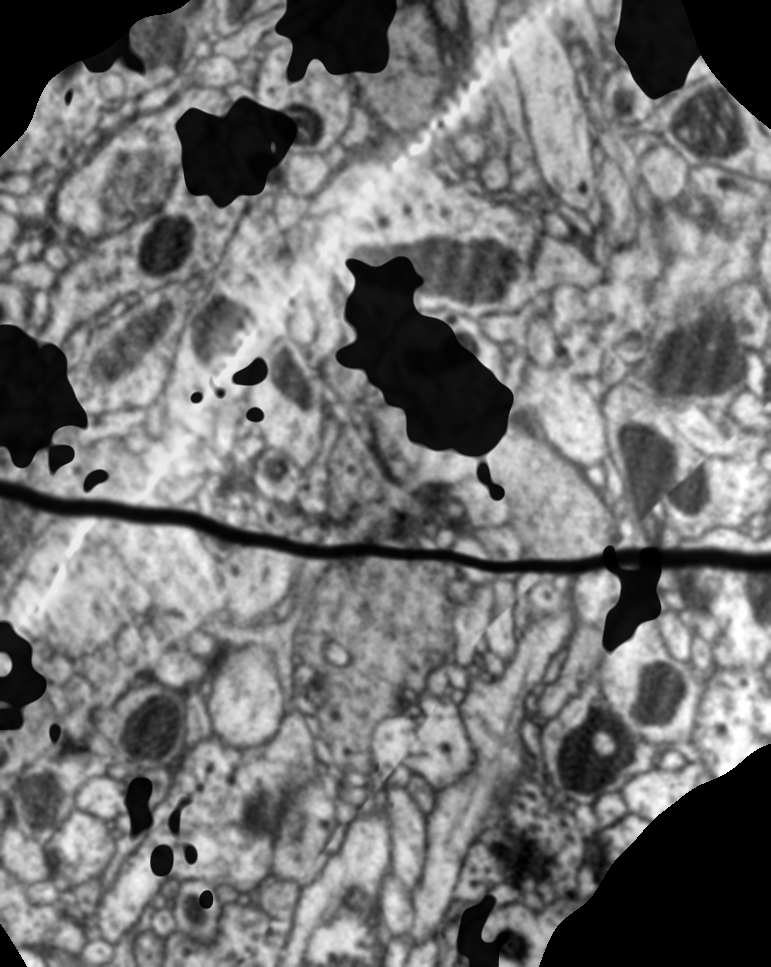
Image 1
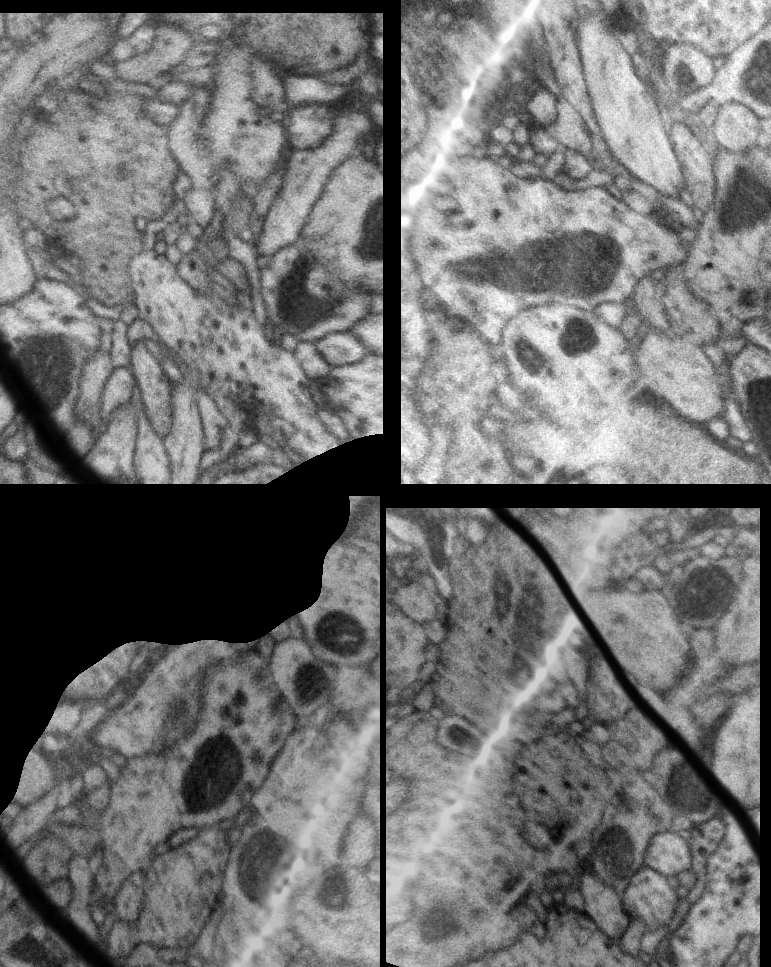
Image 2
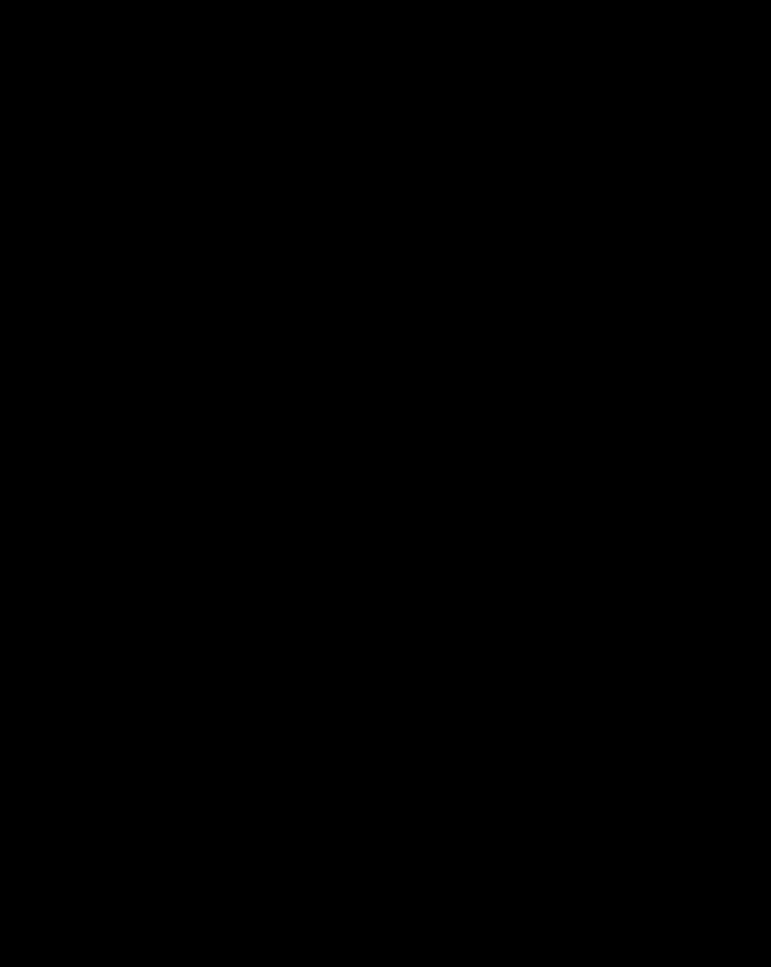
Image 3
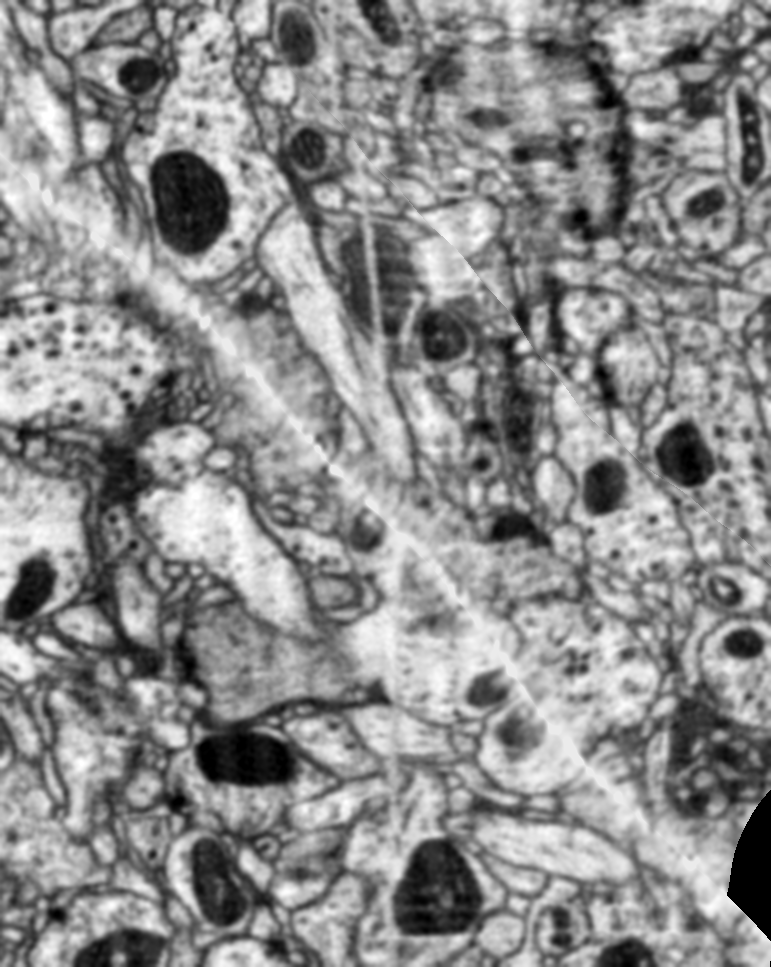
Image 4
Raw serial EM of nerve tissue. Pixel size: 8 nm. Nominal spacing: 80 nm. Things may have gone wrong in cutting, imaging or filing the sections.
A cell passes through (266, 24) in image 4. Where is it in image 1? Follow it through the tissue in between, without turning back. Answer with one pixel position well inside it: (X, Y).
(81, 849)

